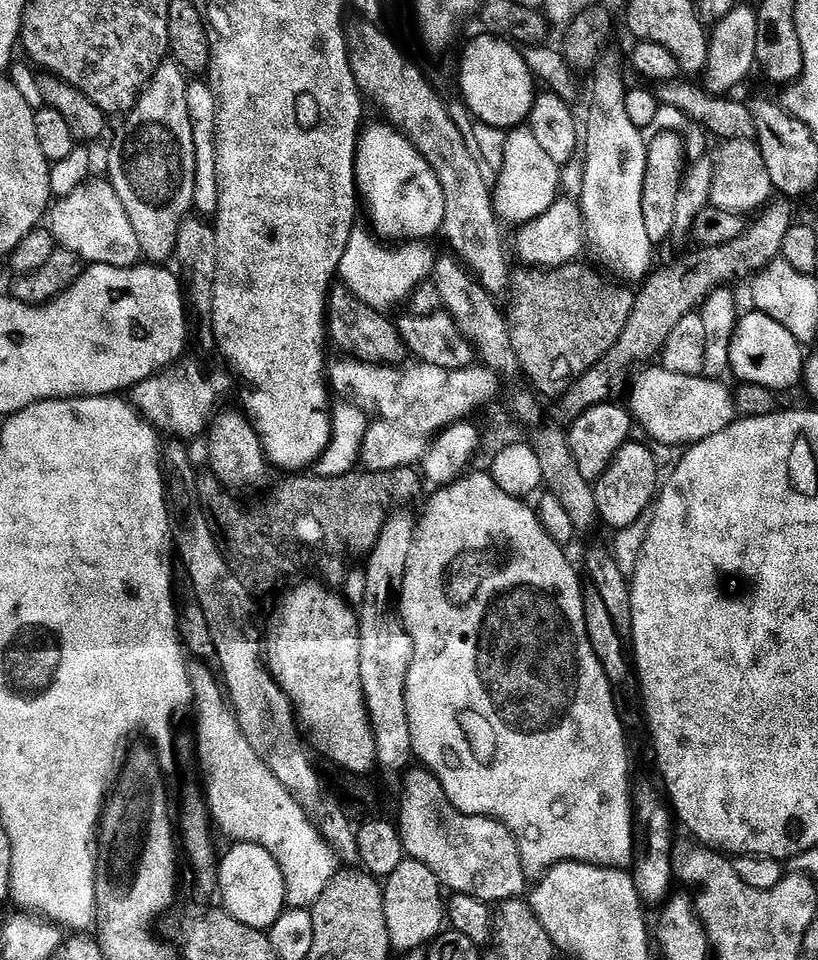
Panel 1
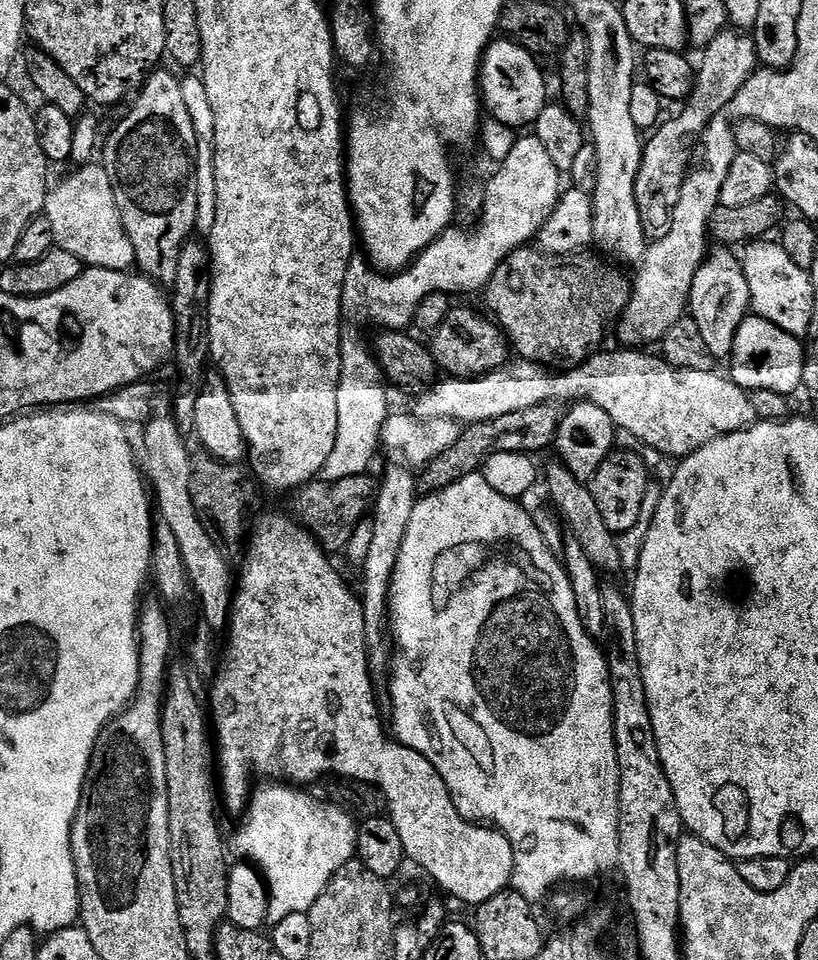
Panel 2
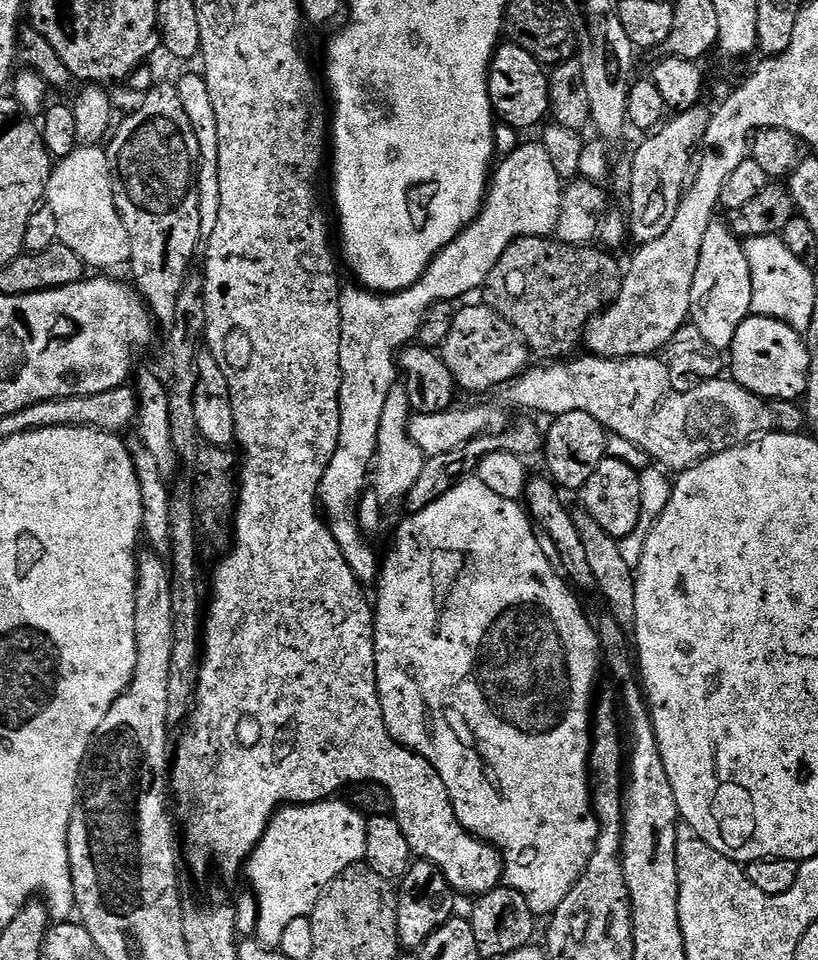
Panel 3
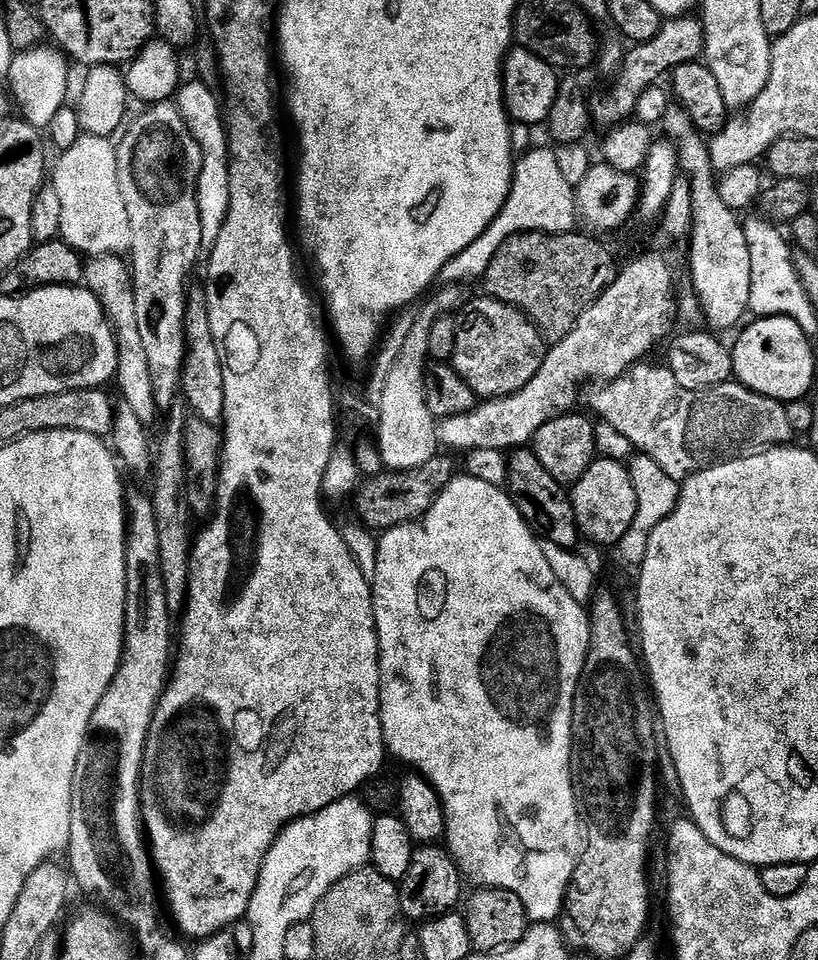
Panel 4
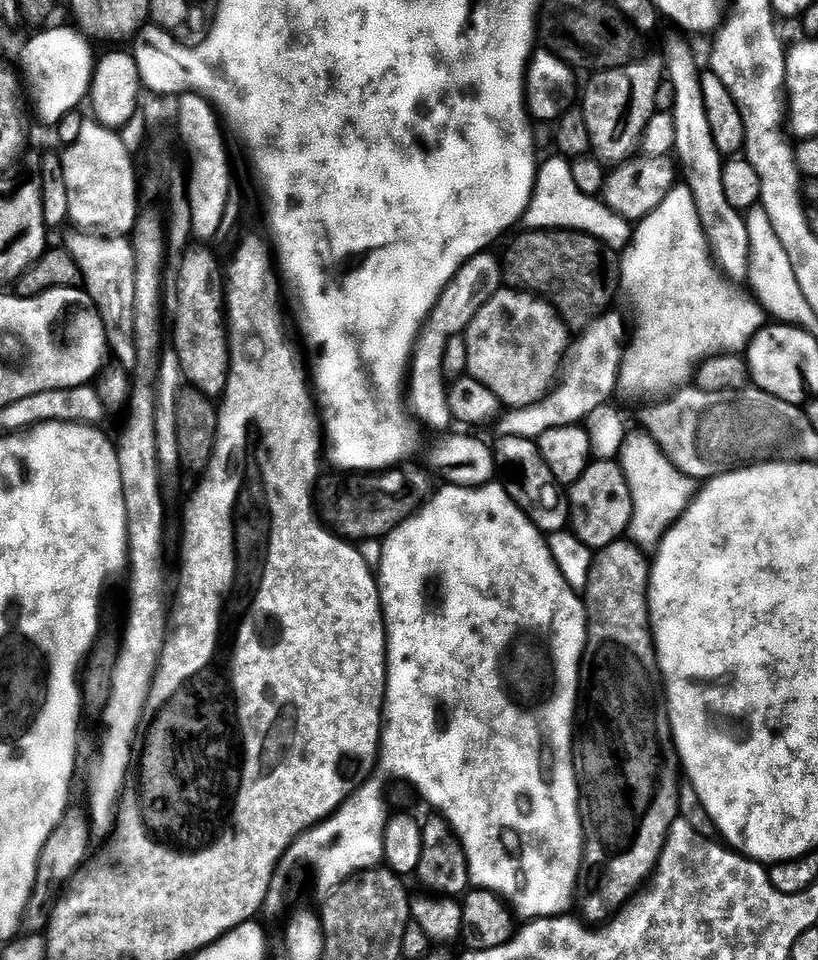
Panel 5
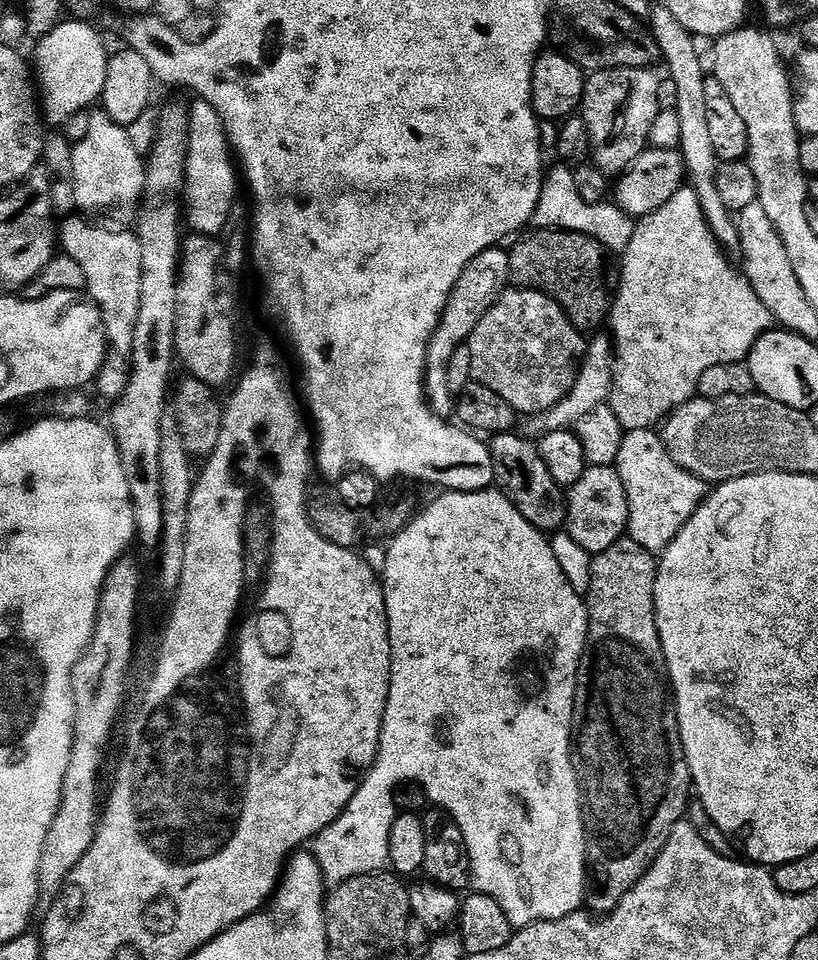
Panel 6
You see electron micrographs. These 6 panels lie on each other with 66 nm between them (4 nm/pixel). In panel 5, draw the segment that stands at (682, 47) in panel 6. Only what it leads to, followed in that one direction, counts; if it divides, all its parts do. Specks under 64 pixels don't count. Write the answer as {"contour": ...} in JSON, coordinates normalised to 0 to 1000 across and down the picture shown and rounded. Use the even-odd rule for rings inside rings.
{"contour":[[[829,47],[815,59],[814,79],[824,90],[824,110],[820,116],[826,149],[824,163],[834,176],[835,191],[840,192],[844,202],[848,202],[853,227],[861,236],[875,278],[891,293],[910,294],[914,292],[917,277],[917,248],[912,244],[912,231],[906,218],[888,210],[888,197],[883,194],[883,177],[888,167],[881,163],[878,152],[873,152],[873,140],[868,140],[868,123],[863,123],[863,108],[856,90],[857,78],[858,71],[851,68],[839,47]]]}

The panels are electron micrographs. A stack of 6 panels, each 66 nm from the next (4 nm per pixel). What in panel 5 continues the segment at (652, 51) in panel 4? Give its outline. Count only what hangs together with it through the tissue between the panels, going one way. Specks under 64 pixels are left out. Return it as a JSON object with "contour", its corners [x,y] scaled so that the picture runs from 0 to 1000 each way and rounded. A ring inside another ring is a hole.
{"contour":[[[785,58],[759,67],[757,71],[727,76],[720,82],[724,84],[711,92],[711,114],[721,140],[722,157],[735,168],[744,167],[748,173],[769,166],[776,159],[773,157],[779,157],[791,129],[803,118],[804,94],[814,83],[813,59]]]}

